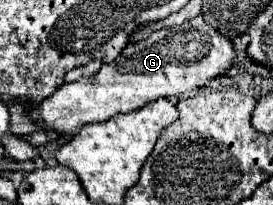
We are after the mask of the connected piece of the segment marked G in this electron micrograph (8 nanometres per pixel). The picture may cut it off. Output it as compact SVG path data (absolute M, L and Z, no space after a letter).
M196 16L180 26L158 30L144 42L130 42L116 60L104 64L92 78L64 82L42 102L26 100L18 104L24 104L24 114L38 128L74 134L84 124L106 122L120 112L138 110L150 102L156 102L158 98L200 90L230 70L234 60L236 52L232 42L208 26L202 16Z

